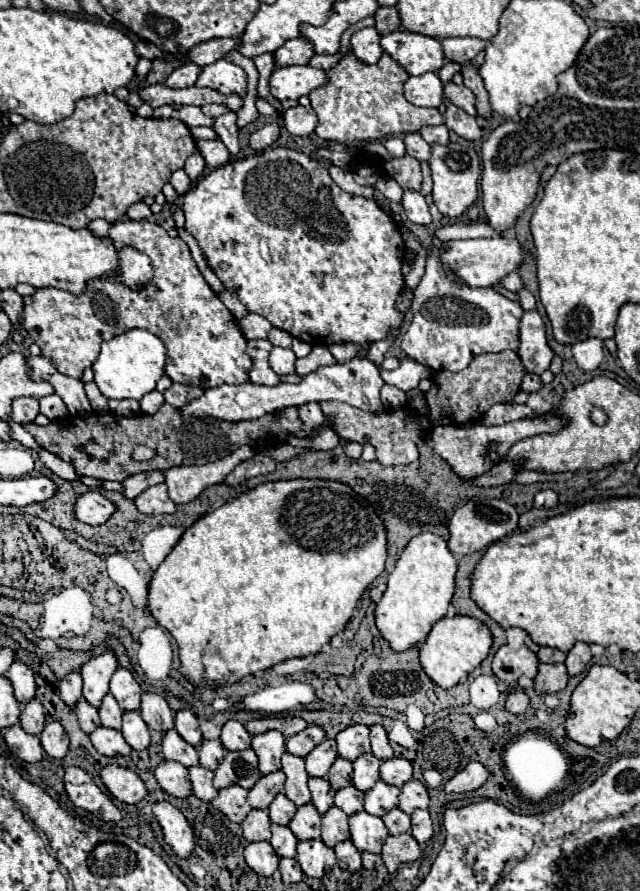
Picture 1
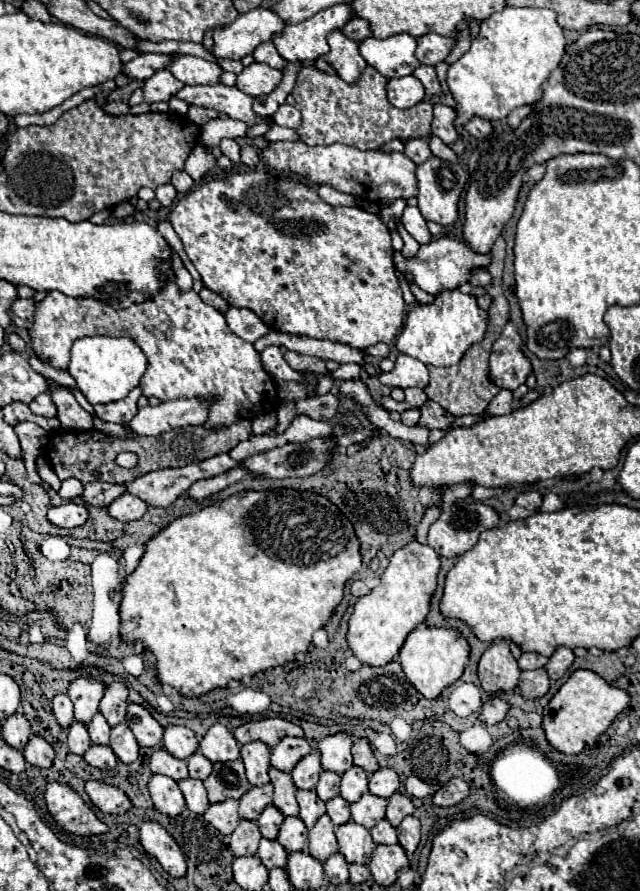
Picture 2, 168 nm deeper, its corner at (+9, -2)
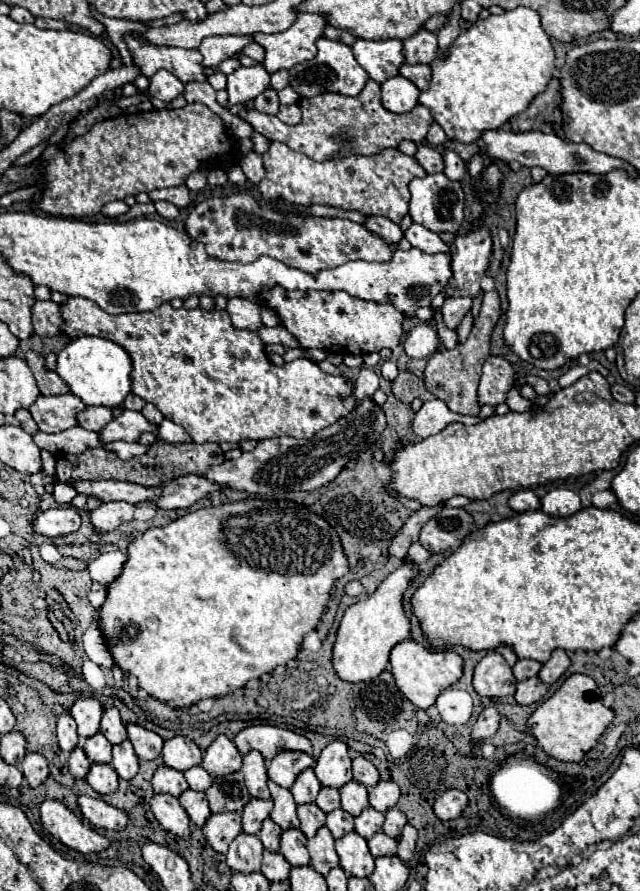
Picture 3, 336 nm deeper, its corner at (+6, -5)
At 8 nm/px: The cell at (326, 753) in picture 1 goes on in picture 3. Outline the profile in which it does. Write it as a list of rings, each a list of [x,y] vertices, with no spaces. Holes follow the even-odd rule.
[[[309,767],[299,773],[299,777],[295,779],[295,783],[291,787],[291,793],[295,797],[295,803],[301,805],[301,803],[313,803],[319,789],[321,789],[321,783],[315,777],[315,771]]]

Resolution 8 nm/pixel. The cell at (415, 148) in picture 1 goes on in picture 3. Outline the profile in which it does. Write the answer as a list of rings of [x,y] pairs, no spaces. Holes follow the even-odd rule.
[[[419,145],[415,159],[419,161],[419,165],[427,171],[427,173],[435,173],[435,171],[443,171],[443,159],[441,153],[431,147],[431,145]]]

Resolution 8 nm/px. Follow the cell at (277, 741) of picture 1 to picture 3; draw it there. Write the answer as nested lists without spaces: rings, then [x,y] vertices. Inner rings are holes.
[[[249,751],[243,757],[243,769],[241,769],[243,777],[245,777],[245,785],[249,789],[249,793],[253,797],[261,797],[261,799],[269,799],[269,787],[267,787],[267,767],[265,767],[265,759],[259,751]]]

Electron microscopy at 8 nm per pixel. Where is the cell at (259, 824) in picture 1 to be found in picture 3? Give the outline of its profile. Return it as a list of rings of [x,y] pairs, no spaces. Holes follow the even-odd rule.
[[[241,833],[229,845],[227,865],[233,871],[251,873],[251,871],[257,871],[259,869],[261,855],[263,855],[263,843],[261,843],[261,839],[257,835]]]

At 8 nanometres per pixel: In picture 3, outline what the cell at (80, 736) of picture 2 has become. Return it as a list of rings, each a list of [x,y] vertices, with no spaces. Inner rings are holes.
[[[75,747],[71,753],[69,753],[69,769],[75,777],[85,777],[87,771],[89,771],[89,757],[85,755],[83,747]]]

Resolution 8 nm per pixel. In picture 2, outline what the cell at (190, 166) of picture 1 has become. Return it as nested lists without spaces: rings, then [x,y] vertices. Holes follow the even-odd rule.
[[[184,170],[174,172],[174,176],[172,176],[172,186],[176,188],[176,192],[178,192],[180,196],[186,194],[186,192],[192,188],[192,184],[194,184],[194,180],[192,180]]]

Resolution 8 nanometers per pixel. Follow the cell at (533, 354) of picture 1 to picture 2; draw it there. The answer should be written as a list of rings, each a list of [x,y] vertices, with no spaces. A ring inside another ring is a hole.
[[[512,322],[504,326],[500,338],[494,342],[488,368],[488,378],[492,384],[506,390],[516,390],[532,372],[528,358],[520,350],[520,336]]]

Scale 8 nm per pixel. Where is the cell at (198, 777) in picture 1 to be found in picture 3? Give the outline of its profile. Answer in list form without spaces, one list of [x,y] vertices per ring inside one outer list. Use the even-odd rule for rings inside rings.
[[[187,789],[187,791],[183,791],[183,795],[179,795],[179,801],[181,801],[181,805],[185,807],[189,819],[191,819],[197,827],[203,827],[203,823],[205,823],[207,817],[211,815],[205,793]]]

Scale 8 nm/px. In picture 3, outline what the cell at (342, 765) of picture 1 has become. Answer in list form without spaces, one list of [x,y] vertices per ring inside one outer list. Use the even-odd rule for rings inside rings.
[[[321,787],[319,795],[317,795],[317,801],[315,801],[325,813],[341,807],[341,801],[339,801],[339,789],[335,787]]]

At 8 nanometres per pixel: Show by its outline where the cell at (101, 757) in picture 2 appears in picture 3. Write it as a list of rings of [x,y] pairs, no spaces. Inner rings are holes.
[[[93,763],[89,773],[87,773],[87,783],[97,791],[97,793],[111,793],[117,789],[119,785],[119,777],[117,777],[117,771],[111,767],[111,765],[99,765],[99,763]]]

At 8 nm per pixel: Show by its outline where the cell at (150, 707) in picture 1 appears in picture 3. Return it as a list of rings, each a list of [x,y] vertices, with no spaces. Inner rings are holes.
[[[127,723],[127,733],[129,733],[129,741],[133,743],[133,749],[139,759],[149,761],[161,753],[163,739],[155,731],[149,731],[137,723]]]

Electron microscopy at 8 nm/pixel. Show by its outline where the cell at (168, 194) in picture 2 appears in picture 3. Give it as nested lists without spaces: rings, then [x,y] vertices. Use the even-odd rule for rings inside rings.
[[[157,201],[157,203],[155,203],[155,209],[157,209],[157,213],[159,213],[161,217],[165,217],[165,219],[175,219],[175,217],[179,215],[179,209],[177,209],[173,203],[169,203],[169,201]]]

